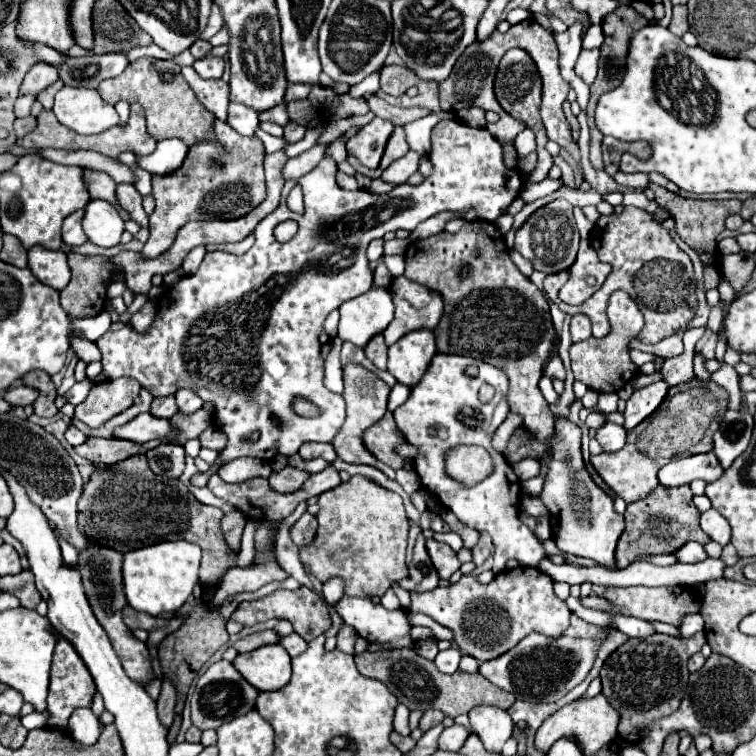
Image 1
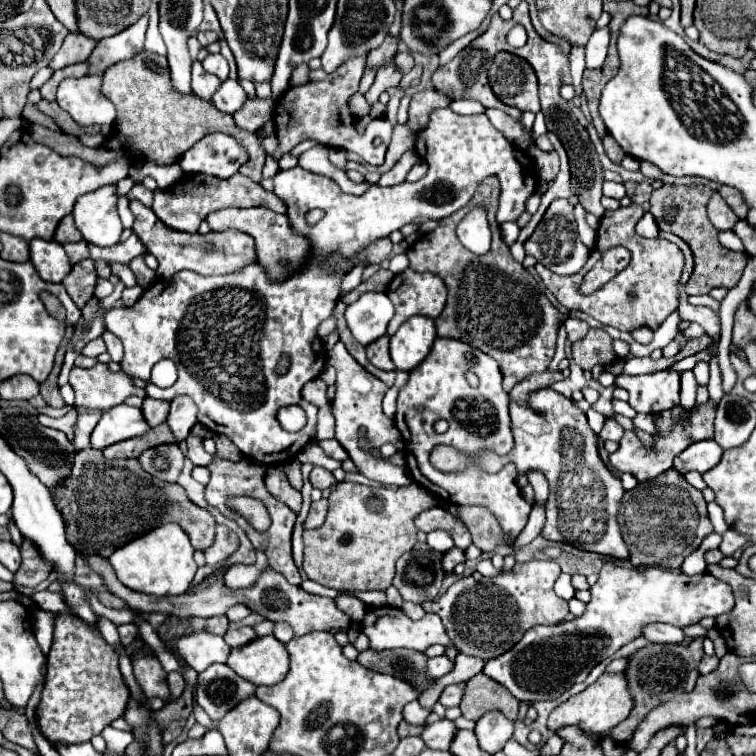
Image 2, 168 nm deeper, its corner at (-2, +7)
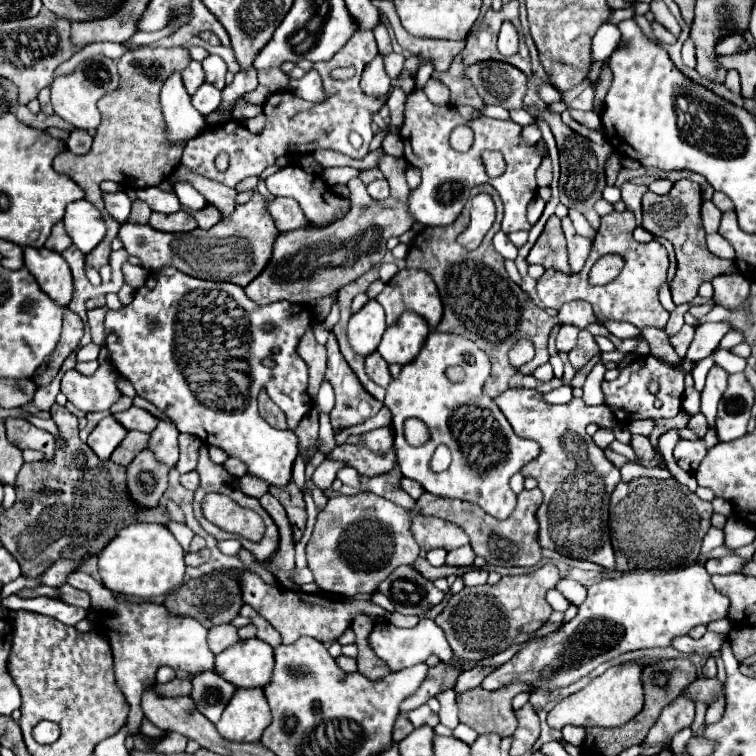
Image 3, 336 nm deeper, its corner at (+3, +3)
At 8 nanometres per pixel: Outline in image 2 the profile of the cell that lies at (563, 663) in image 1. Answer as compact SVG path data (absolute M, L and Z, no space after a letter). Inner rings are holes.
M607 562L599 580L591 586L591 602L581 618L553 626L533 626L519 644L509 652L487 660L483 672L503 684L517 700L557 700L569 686L585 682L587 674L605 658L613 656L623 644L641 636L641 626L651 622L667 622L673 626L697 624L705 616L719 616L733 608L733 592L729 584L717 580L709 572L687 576L679 570L671 572L651 566L645 572L623 568Z

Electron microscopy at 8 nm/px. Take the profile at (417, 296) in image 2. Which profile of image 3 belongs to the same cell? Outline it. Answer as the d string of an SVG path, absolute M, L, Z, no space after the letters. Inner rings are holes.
M400 270L376 296L376 300L386 310L388 326L394 324L396 318L406 310L420 314L430 324L430 328L436 328L442 320L440 294L432 276L424 270Z

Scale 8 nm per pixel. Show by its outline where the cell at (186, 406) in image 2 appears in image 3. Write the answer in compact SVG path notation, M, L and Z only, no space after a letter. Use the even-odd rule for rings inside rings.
M158 422L148 440L148 450L160 464L174 468L178 462L178 428L168 422Z

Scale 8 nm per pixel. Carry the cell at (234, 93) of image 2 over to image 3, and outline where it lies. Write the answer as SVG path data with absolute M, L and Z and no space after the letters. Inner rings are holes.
M204 82L204 84L190 96L190 100L192 100L192 106L194 106L202 116L208 116L208 114L212 114L214 110L218 110L218 106L220 106L220 96L222 96L222 92L220 92L218 88L212 88L212 84Z

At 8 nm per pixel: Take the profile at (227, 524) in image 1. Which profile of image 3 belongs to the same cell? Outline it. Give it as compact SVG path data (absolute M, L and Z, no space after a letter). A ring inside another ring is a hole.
M202 548L200 552L196 552L196 554L186 554L186 566L200 566L200 564L204 564L206 560L210 558L210 550L208 548Z

